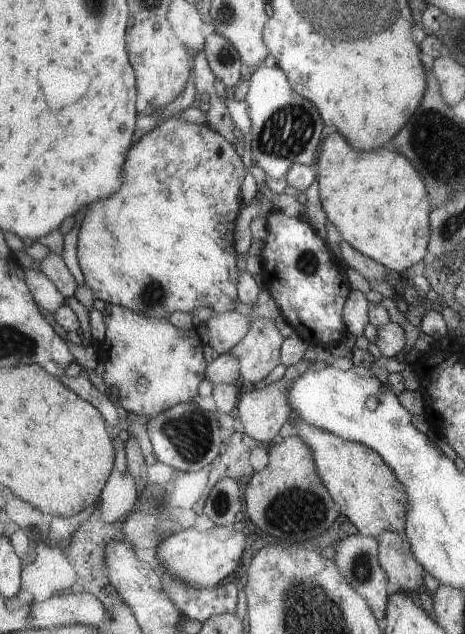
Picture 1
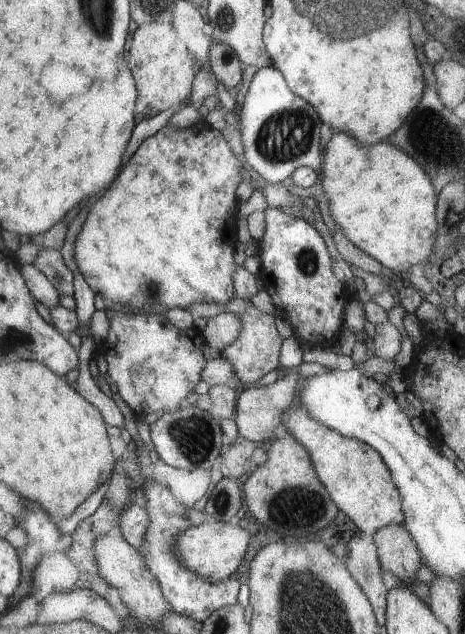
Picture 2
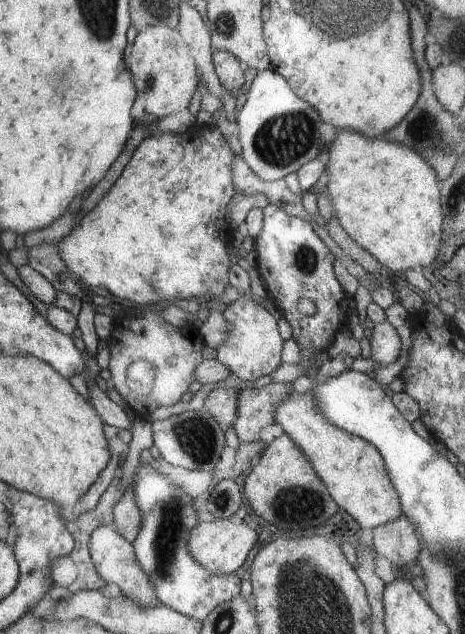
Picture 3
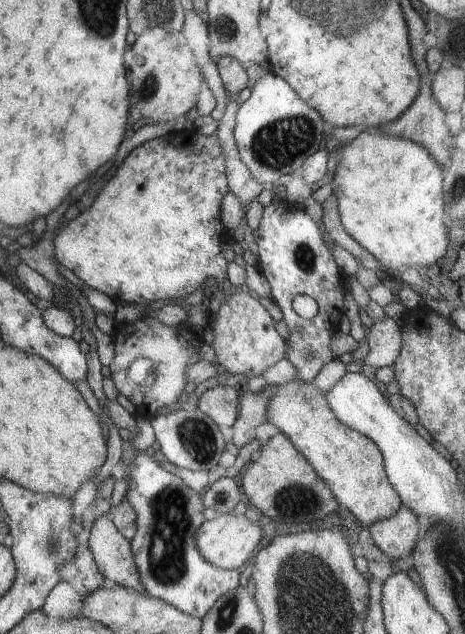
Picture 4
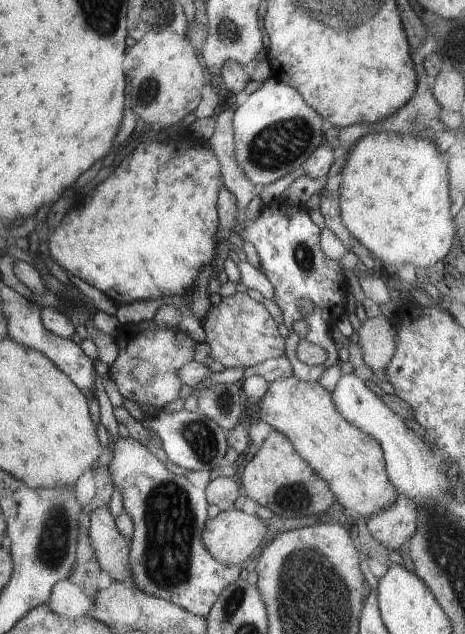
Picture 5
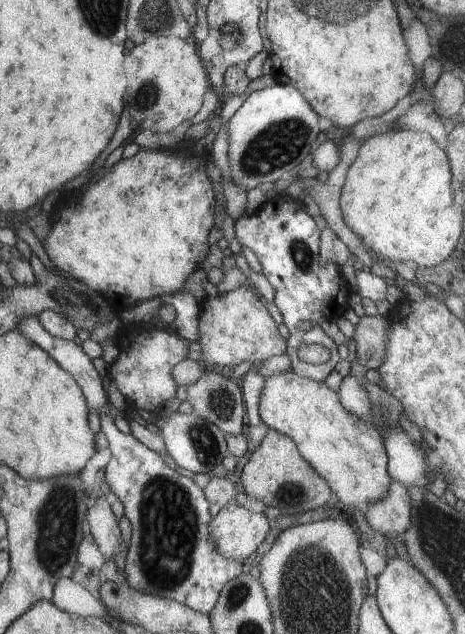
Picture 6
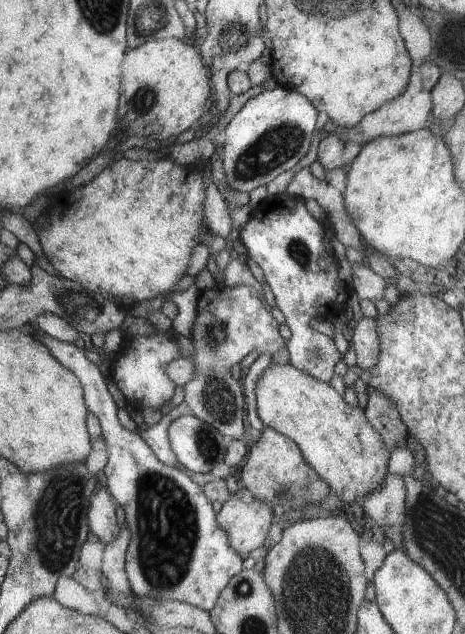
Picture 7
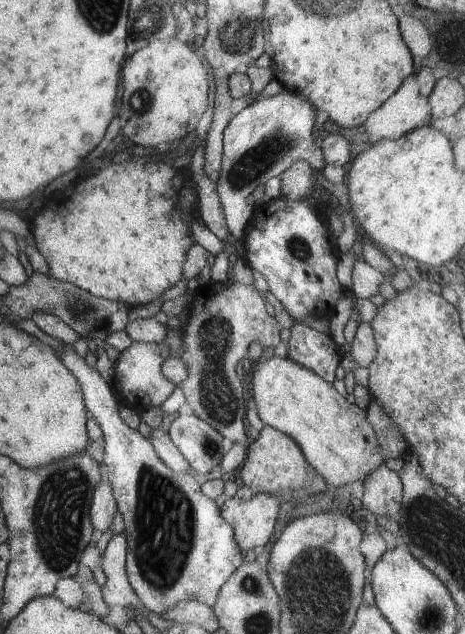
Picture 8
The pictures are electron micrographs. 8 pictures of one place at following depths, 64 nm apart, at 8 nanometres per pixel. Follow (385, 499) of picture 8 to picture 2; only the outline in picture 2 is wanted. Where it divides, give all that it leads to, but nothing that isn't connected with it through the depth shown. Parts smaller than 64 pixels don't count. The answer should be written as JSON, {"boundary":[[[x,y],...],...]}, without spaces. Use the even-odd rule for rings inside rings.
{"boundary":[[[386,525],[373,534],[379,561],[385,570],[398,576],[402,584],[413,586],[416,572],[423,565],[414,539],[402,525]]]}

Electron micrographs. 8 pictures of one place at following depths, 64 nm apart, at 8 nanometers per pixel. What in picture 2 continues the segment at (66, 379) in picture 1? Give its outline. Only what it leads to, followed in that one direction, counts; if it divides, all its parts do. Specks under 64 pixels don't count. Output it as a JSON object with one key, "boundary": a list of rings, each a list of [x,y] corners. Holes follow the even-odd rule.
{"boundary":[[[87,324],[79,325],[79,328],[81,328],[80,332],[82,332],[81,347],[77,351],[79,356],[79,376],[72,386],[101,412],[104,422],[108,426],[124,428],[124,416],[114,403],[114,399],[102,392],[90,373],[89,361],[93,358],[93,351],[98,351],[99,347],[96,345]]]}

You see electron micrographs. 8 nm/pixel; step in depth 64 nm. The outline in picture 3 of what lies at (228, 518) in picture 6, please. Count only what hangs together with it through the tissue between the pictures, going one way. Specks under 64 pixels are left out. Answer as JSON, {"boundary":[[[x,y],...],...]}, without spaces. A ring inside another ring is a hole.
{"boundary":[[[212,519],[200,521],[189,532],[189,553],[203,566],[217,575],[234,573],[246,560],[250,548],[256,542],[256,530],[244,520]]]}

